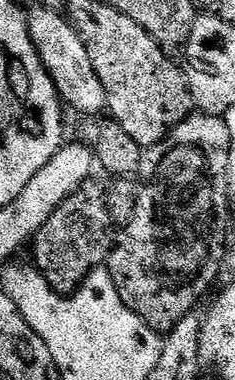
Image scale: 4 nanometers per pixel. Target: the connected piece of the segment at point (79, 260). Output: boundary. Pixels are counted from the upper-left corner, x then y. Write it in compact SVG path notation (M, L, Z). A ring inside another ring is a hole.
M96 181L84 183L74 195L61 202L59 209L55 209L55 213L51 213L51 217L45 222L43 229L39 229L39 233L31 240L32 266L36 267L42 277L48 281L49 286L61 295L72 294L96 267L102 266L108 260L109 252L113 249L115 224L111 221L111 213L107 209L105 192L106 188L100 187Z

